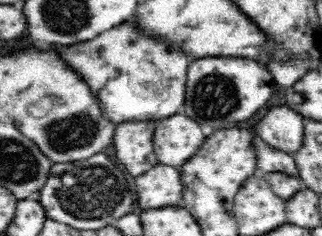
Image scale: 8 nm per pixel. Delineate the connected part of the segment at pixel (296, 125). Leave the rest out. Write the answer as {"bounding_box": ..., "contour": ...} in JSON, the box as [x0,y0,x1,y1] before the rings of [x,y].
{"bounding_box":[253,107,304,153],"contour":[[[288,107],[271,109],[253,127],[264,141],[284,152],[294,153],[302,146],[304,139],[303,114]]]}

